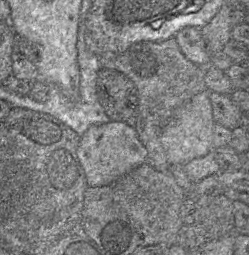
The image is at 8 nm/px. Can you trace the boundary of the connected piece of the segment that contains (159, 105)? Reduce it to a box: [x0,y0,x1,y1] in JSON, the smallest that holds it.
[99,37,206,171]

